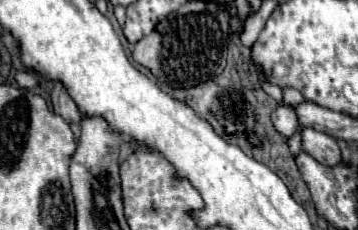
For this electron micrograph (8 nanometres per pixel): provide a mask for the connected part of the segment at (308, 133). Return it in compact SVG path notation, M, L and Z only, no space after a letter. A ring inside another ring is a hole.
M313 127L301 129L301 147L321 165L337 165L341 161L341 151L337 141L327 133L315 131Z

